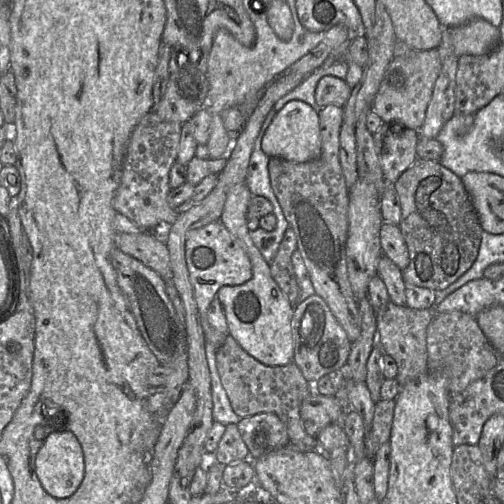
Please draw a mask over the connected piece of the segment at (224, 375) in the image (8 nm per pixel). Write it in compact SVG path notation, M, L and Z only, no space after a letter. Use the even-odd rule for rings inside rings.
M228 334L216 351L216 365L232 408L240 418L266 412L274 413L285 424L290 445L300 451L319 449L318 439L306 433L300 416L302 402L309 395L314 384L305 379L295 362L284 366L264 365L249 355Z

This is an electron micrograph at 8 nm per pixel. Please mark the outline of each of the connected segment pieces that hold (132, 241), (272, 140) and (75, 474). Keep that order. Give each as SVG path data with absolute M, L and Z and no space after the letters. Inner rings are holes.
M151 232L116 233L115 247L153 269L165 282L173 281L168 247Z
M289 101L275 114L263 136L261 147L270 158L278 157L297 163L319 158L322 146L318 112L306 102Z
M56 430L44 441L35 459L36 475L45 491L55 498L70 497L79 488L85 473L82 447L68 430Z

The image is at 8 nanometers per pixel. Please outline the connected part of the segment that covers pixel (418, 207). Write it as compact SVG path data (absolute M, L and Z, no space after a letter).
M417 159L392 186L401 204L402 214L398 226L405 238L410 259L408 266L401 270L406 286L435 291L446 289L472 267L478 256L482 233L485 232L462 178L439 161Z

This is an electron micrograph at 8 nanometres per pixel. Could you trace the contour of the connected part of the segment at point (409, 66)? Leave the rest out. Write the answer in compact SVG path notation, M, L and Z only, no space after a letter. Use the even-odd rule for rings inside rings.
M437 48L430 50L412 49L405 55L394 57L385 71L379 90L373 100L372 110L389 126L403 124L405 128L419 130L424 123L441 67L442 62Z

